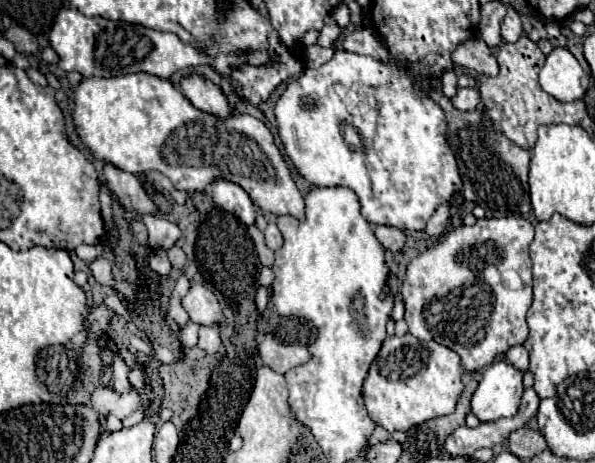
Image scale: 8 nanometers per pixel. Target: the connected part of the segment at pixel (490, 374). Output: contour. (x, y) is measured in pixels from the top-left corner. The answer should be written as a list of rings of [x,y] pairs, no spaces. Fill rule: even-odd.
[[[493,362],[483,372],[483,378],[471,398],[471,414],[481,422],[495,422],[499,418],[515,416],[521,394],[523,374],[515,372],[507,362]]]

